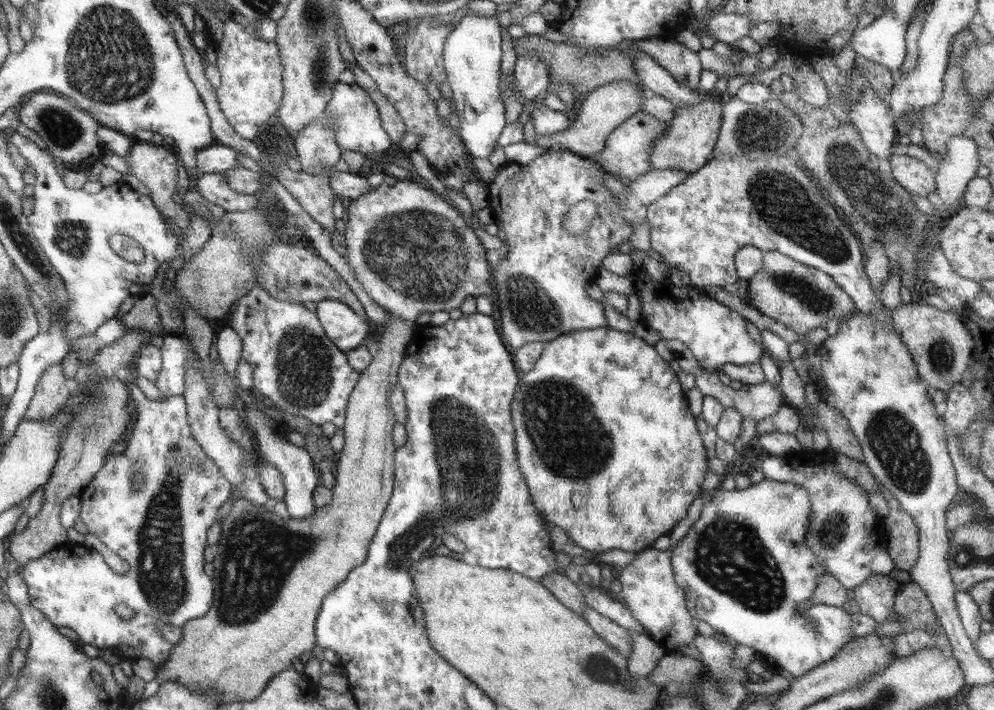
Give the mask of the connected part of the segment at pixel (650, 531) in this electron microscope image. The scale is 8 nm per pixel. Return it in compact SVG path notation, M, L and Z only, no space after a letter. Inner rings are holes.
M608 326L592 330L572 331L546 343L543 353L532 367L523 373L522 388L518 389L518 400L514 400L514 424L518 424L518 456L522 456L522 473L525 475L533 504L548 524L563 528L578 546L595 554L606 550L640 552L653 546L655 540L667 535L688 512L688 507L702 493L701 486L708 472L708 456L695 418L688 408L686 392L667 360L633 331L618 331ZM580 493L581 505L574 508L572 496Z

